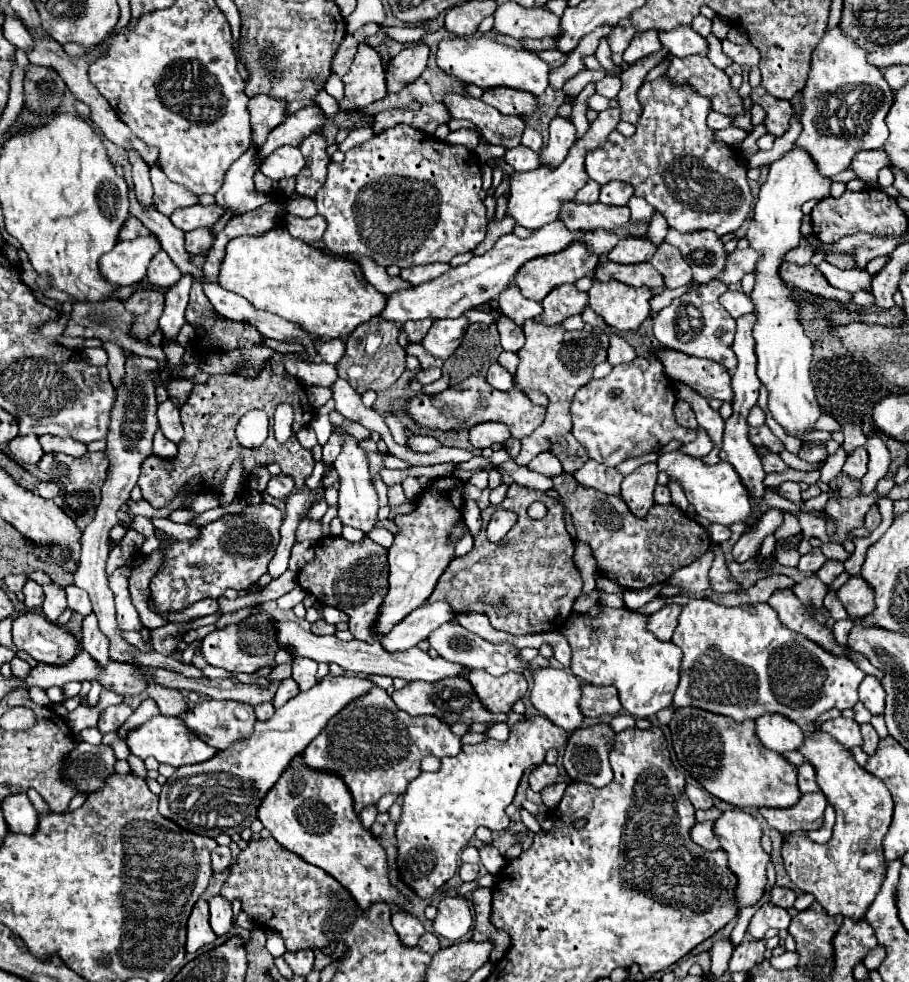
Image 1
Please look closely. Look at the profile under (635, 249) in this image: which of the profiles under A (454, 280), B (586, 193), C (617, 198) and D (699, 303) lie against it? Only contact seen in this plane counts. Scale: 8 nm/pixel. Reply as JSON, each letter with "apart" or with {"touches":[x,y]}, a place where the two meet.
{"A":{"touches":[624,239]},"B":"apart","C":"apart","D":"apart"}

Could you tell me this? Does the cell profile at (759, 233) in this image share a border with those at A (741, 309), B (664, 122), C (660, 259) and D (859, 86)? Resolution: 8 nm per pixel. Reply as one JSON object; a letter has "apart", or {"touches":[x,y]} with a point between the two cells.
{"A":{"touches":[751,303]},"B":{"touches":[752,208]},"C":"apart","D":{"touches":[811,162]}}

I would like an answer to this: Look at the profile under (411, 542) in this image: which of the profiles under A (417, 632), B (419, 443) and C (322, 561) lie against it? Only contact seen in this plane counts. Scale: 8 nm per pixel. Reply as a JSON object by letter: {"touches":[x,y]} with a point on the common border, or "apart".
{"A":{"touches":[404,618]},"B":"apart","C":{"touches":[383,597]}}

